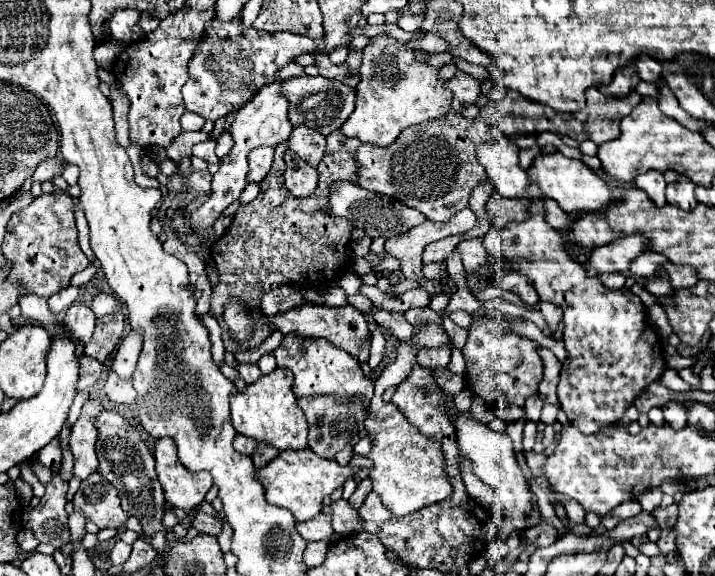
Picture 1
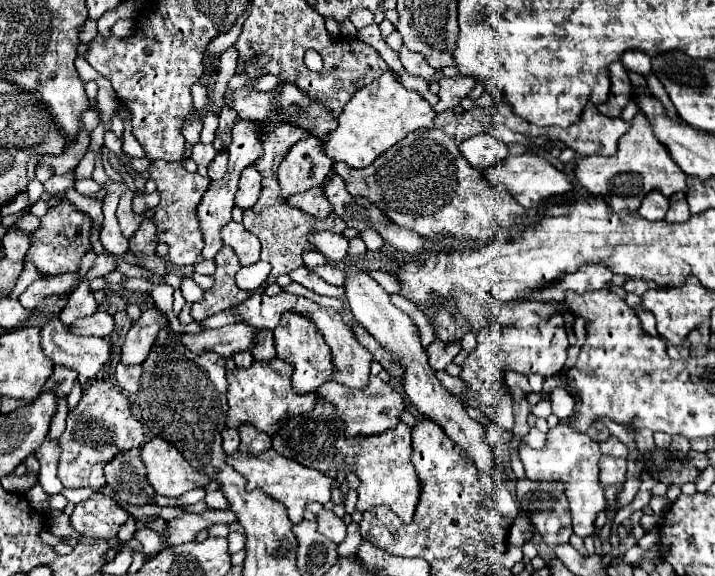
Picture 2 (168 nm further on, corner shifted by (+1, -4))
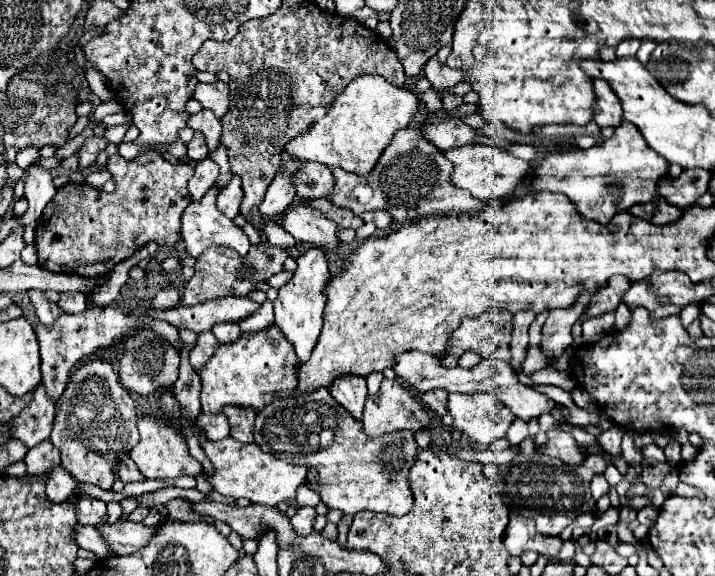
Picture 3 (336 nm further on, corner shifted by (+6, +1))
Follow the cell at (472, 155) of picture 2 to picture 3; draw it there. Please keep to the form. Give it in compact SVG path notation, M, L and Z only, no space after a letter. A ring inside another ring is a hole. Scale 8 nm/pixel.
M446 119L446 121L436 121L424 127L424 137L428 137L430 143L434 143L438 149L448 151L464 145L474 145L476 143L476 129L468 127L460 119Z

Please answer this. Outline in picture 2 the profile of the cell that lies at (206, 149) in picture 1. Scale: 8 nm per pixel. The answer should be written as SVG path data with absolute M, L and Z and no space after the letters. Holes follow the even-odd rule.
M197 144L195 148L193 148L193 152L191 152L191 158L195 160L195 164L199 164L199 166L207 166L213 158L215 158L215 148L213 148L213 144Z

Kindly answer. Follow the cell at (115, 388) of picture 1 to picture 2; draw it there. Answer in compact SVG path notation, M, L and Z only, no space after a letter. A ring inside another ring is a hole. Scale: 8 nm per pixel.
M119 364L117 366L117 386L125 392L125 394L135 394L139 390L139 382L141 382L141 374L143 374L143 366L127 366L127 364Z

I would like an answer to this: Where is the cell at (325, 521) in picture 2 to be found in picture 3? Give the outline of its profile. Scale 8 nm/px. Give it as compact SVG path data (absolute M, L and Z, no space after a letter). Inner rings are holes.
M298 507L296 515L290 519L294 531L300 537L306 537L310 533L314 533L314 519L316 519L316 509L314 507Z

